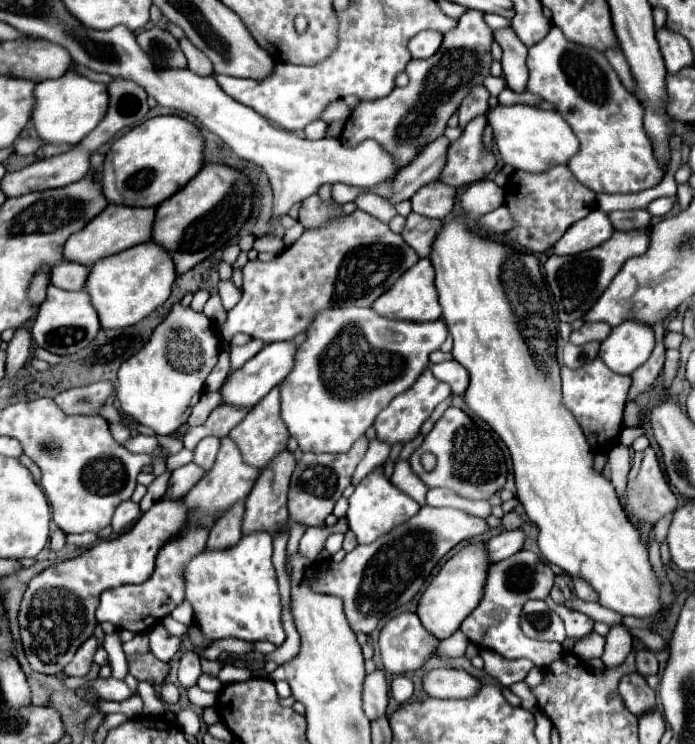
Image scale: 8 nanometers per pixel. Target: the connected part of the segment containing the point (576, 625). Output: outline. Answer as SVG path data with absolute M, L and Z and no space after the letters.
M547 596L544 600L548 608L557 613L560 618L565 622L565 628L567 628L567 636L569 638L581 638L581 636L587 636L593 632L593 618L585 616L585 614L567 608L567 606L556 604L550 596Z

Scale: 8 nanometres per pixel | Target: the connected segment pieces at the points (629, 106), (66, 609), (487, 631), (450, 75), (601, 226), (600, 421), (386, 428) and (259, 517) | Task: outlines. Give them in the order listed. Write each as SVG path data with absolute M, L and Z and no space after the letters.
M553 26L543 40L529 48L527 66L527 90L557 104L559 114L579 140L579 152L569 158L567 166L583 186L589 186L593 192L631 194L661 182L665 166L657 160L653 142L643 128L645 110L641 102L623 88L605 54L567 42L563 32Z
M159 500L155 502L133 528L121 532L113 540L101 540L87 548L83 554L53 564L37 574L23 596L19 608L19 636L25 650L27 662L35 672L57 674L71 662L77 648L93 636L97 626L95 610L99 606L99 594L123 584L141 584L151 576L155 554L171 534L183 526L183 504L181 500Z
M519 550L511 558L497 562L495 566L489 566L485 592L479 602L479 606L463 620L461 632L477 646L495 650L503 658L515 660L515 658L527 658L535 666L545 668L555 658L563 656L563 648L557 642L543 642L543 640L531 640L523 634L519 626L519 614L527 600L531 598L545 598L553 588L553 570L541 562L539 554L529 550Z
M469 10L467 14L463 14L459 20L459 26L455 30L451 30L451 34L445 34L441 48L431 58L411 60L407 64L409 84L405 88L395 88L389 96L377 98L371 102L361 102L355 108L355 112L345 122L339 140L343 144L359 144L363 138L375 138L381 146L387 146L387 150L391 150L391 154L395 154L395 158L399 158L401 166L405 166L411 158L415 158L415 154L419 150L423 150L423 146L427 146L427 142L431 142L439 134L443 134L447 128L447 120L451 118L453 112L457 112L463 98L475 86L481 86L487 76L491 76L491 64L493 64L491 44L495 38L493 38L493 30L487 26L483 16L485 14L477 12L477 10Z
M591 210L587 218L575 222L565 230L565 234L551 246L551 254L555 256L567 256L567 254L579 254L583 250L589 250L591 246L599 246L607 238L611 238L611 230L615 230L601 210Z
M597 356L579 368L561 366L561 380L563 380L563 406L575 416L575 420L583 428L585 438L593 448L593 452L607 454L621 432L623 408L631 388L631 376L615 374Z
M429 368L423 370L423 374L417 378L417 382L403 394L399 394L397 398L393 398L393 402L377 416L375 420L375 430L379 440L385 440L389 444L395 442L409 442L417 436L421 424L431 416L431 412L435 410L435 406L439 402L443 402L447 396L451 394L451 388L445 382L435 380L435 376L431 374Z
M281 450L265 468L259 470L259 476L255 478L255 484L247 496L247 514L243 518L243 534L253 530L267 530L275 532L281 524L289 520L287 514L287 490L289 490L289 478L295 468L295 456L289 450Z

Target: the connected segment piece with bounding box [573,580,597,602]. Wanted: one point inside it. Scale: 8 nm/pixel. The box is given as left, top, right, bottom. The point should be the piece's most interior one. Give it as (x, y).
(583, 591)

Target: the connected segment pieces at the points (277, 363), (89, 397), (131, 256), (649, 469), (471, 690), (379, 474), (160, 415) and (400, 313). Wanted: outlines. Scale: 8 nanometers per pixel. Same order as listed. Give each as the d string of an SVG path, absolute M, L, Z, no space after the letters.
M277 342L277 344L265 344L263 350L251 358L243 368L235 370L219 388L223 404L235 406L235 408L247 408L251 410L261 398L265 398L273 386L283 382L287 374L291 372L293 366L293 356L295 356L295 346L291 342Z
M99 380L89 386L63 390L53 400L65 414L99 416L99 410L105 406L105 400L113 396L113 390L115 384L111 380Z
M145 242L95 262L89 268L83 290L91 296L91 304L97 310L101 328L115 330L115 328L127 328L143 320L157 306L161 306L171 294L173 280L175 280L175 270L171 256L161 246Z
M645 454L641 470L633 482L627 484L627 514L635 524L637 520L657 522L661 516L675 512L677 498L671 492L657 454Z
M437 668L423 678L423 688L433 698L471 698L481 686L475 676L455 668Z
M377 466L357 484L353 496L349 498L347 520L349 520L349 528L357 536L359 544L369 544L375 538L379 538L379 534L387 534L387 530L395 528L401 522L407 522L411 516L415 516L419 512L419 508L421 506L415 500L411 500L403 492L395 490L395 486L391 486L389 478L385 476L383 466Z
M175 302L163 322L153 330L149 342L119 368L117 398L121 410L155 434L179 430L203 394L205 380L221 350L215 324L191 306Z
M429 258L419 260L383 296L379 296L373 302L373 310L387 316L387 318L397 318L397 320L413 320L413 322L439 320L441 318L441 306L437 302L437 290L435 290L433 278L435 278L435 272L433 272Z

